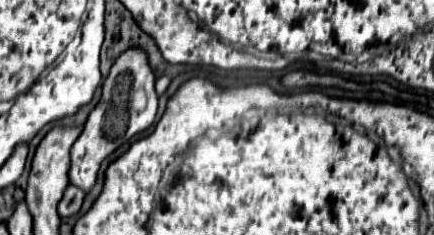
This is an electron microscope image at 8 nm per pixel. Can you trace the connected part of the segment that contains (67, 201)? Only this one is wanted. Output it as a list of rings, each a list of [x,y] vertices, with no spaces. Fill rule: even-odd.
[[[70,184],[70,188],[66,188],[66,192],[64,192],[64,196],[62,196],[60,204],[58,204],[58,214],[60,216],[74,216],[82,206],[84,196],[86,196],[84,190]]]

